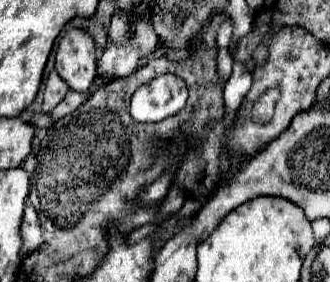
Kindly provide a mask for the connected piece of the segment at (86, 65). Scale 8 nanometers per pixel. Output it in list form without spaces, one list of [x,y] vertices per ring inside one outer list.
[[[71,28],[59,38],[55,70],[71,90],[87,90],[95,78],[97,48],[85,28]]]

